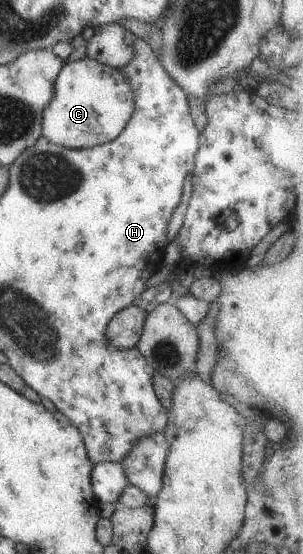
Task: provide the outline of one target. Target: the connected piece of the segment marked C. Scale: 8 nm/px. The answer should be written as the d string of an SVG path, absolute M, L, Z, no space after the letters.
M90 59L65 61L53 83L53 96L45 105L41 135L68 149L86 149L113 140L125 128L134 111L130 84L120 69Z

